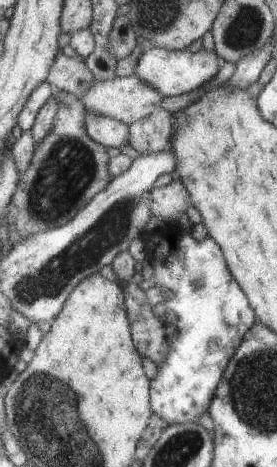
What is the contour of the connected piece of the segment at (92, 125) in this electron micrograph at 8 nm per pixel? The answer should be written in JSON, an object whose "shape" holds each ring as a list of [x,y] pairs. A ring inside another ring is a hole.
{"shape":[[[86,108],[84,126],[87,135],[105,148],[120,149],[128,144],[128,126],[113,118],[90,112]]]}

